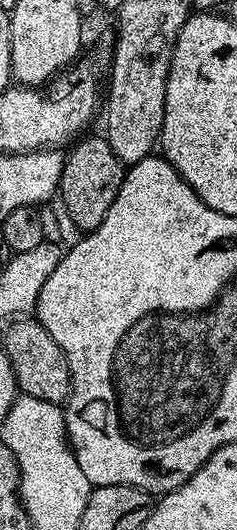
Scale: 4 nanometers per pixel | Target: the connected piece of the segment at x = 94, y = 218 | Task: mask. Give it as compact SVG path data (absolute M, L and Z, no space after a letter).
M102 134L82 139L74 144L76 147L71 152L66 152L57 195L63 199L79 230L86 233L96 231L101 221L105 221L105 213L109 213L109 205L113 205L123 184L125 165L117 153L113 153L109 141Z

